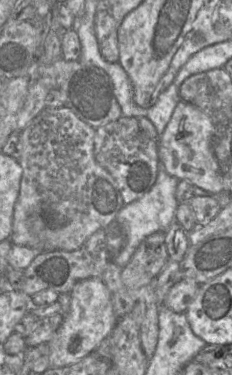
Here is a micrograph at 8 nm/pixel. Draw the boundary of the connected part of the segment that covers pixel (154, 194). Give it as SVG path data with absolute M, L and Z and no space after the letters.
M159 161L157 179L150 191L140 199L124 205L116 217L116 221L124 233L126 243L121 252L111 261L124 268L143 240L155 232L168 230L176 220L176 210L179 205L176 189L179 182L179 179L166 172L163 164Z

